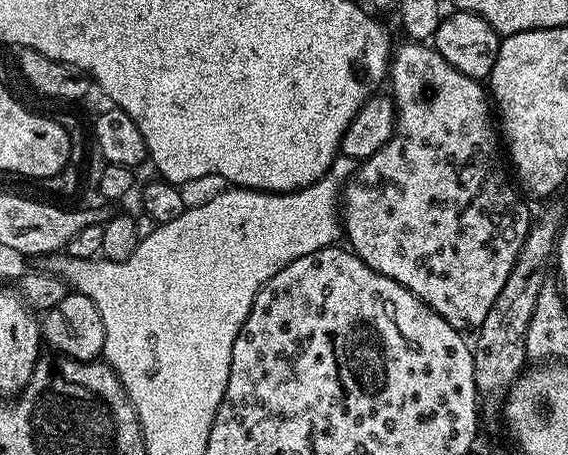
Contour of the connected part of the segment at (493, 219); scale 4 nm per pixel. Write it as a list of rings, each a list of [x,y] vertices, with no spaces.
[[[404,42],[400,47],[398,44],[394,48],[389,68],[389,94],[395,105],[395,131],[389,137],[389,141],[381,145],[377,153],[373,153],[373,157],[358,164],[355,174],[344,187],[341,196],[341,227],[345,232],[345,239],[347,235],[348,241],[351,242],[348,243],[350,250],[354,251],[355,256],[361,261],[365,261],[369,269],[397,281],[397,285],[412,291],[422,303],[429,304],[442,319],[449,321],[449,325],[460,329],[478,329],[485,321],[485,316],[489,314],[489,309],[493,309],[497,293],[505,289],[505,281],[517,261],[517,253],[523,248],[527,230],[533,222],[533,215],[527,212],[526,205],[519,200],[520,192],[505,166],[505,159],[501,154],[501,135],[497,130],[497,119],[493,114],[493,103],[489,98],[488,88],[480,80],[459,72],[435,50],[434,46],[426,42]]]

